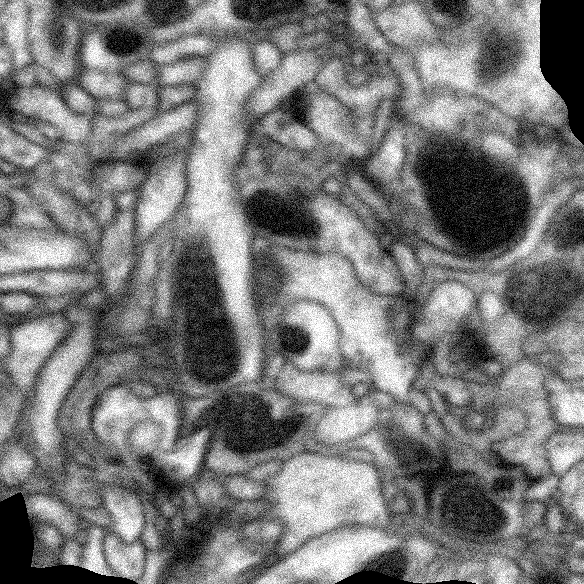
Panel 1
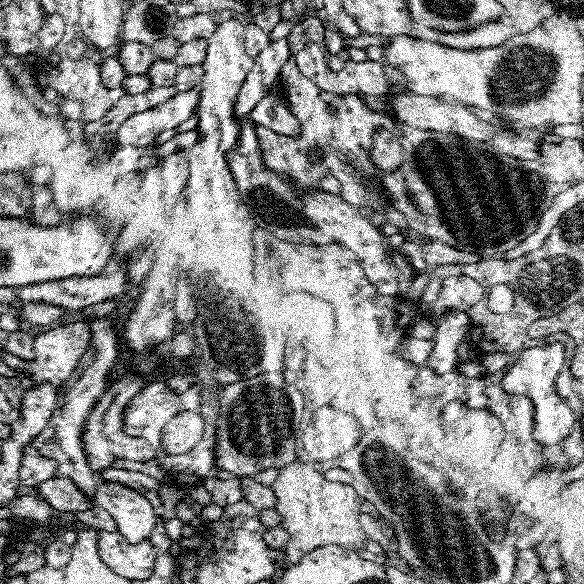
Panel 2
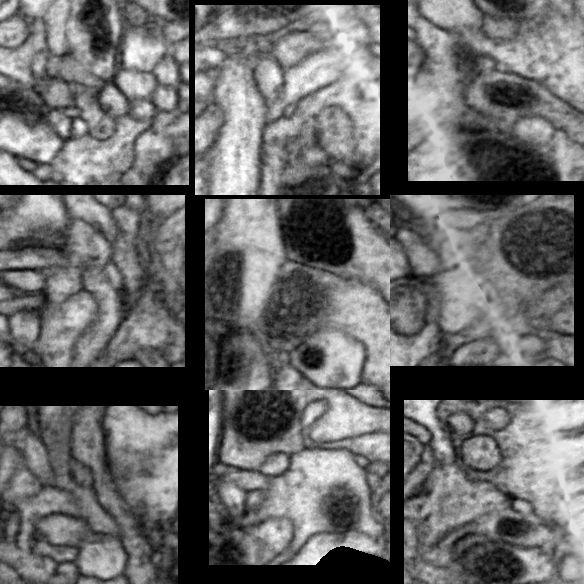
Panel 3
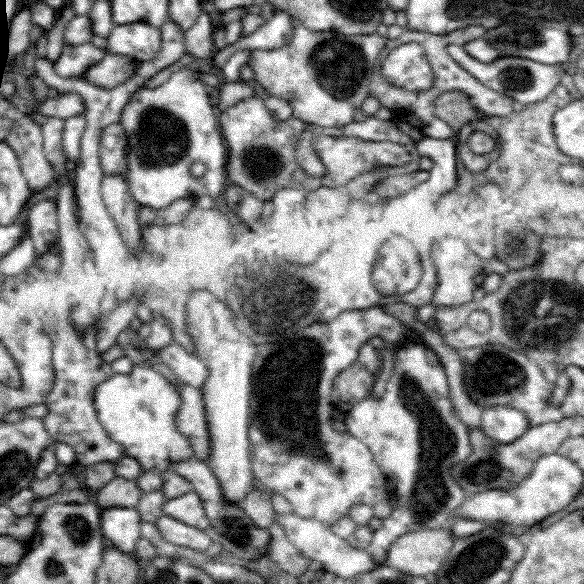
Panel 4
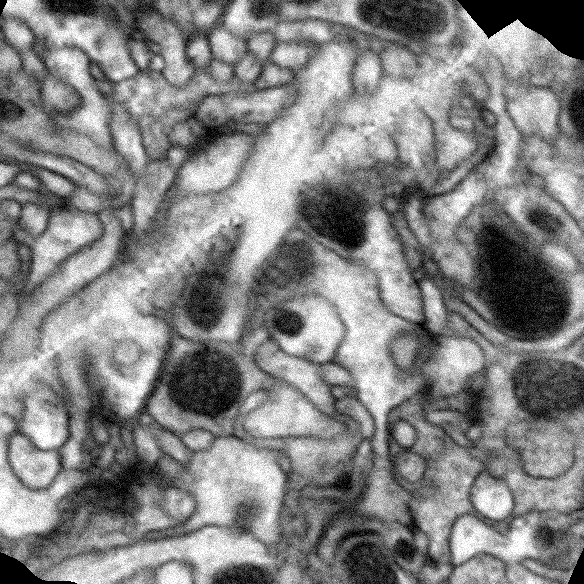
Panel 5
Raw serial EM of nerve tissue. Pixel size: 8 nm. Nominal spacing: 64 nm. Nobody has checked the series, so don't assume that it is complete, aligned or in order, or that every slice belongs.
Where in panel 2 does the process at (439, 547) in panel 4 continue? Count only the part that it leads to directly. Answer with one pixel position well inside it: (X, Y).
(382, 15)

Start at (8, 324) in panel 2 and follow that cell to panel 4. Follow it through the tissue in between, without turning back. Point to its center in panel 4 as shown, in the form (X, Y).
(18, 258)

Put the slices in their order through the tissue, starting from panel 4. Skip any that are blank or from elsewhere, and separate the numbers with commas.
4, 3, 5, 1, 2

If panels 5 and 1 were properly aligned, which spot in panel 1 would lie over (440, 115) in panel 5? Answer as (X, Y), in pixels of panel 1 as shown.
(340, 86)

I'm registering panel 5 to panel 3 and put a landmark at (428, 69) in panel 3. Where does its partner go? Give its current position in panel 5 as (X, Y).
(488, 161)

